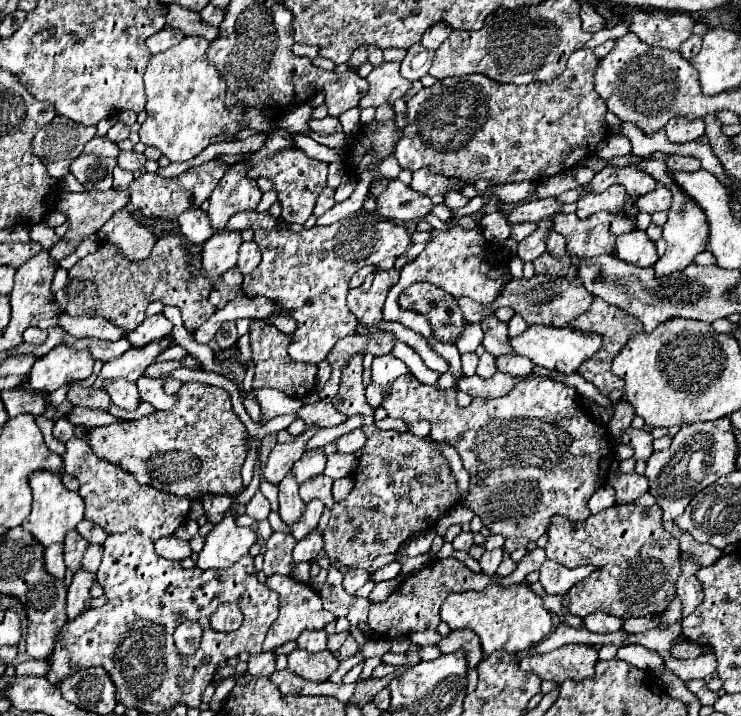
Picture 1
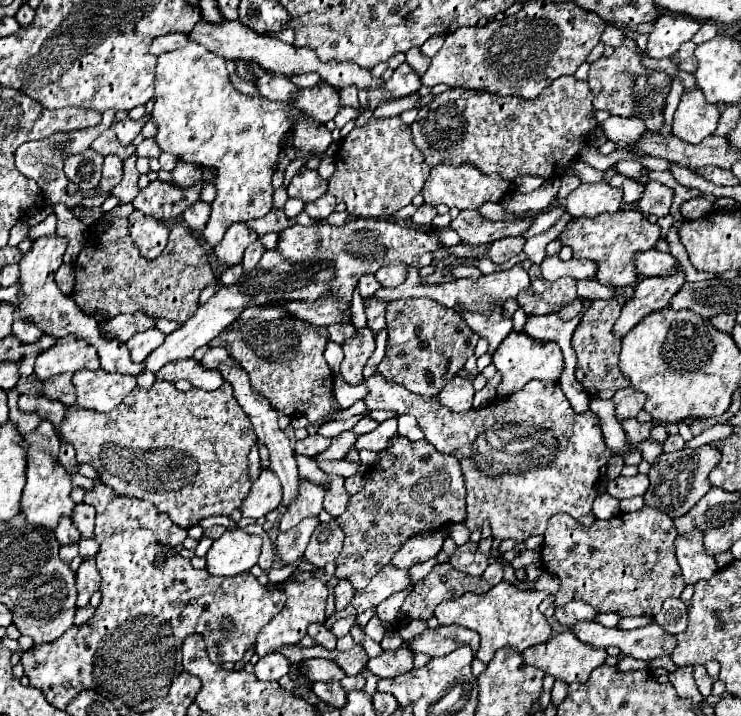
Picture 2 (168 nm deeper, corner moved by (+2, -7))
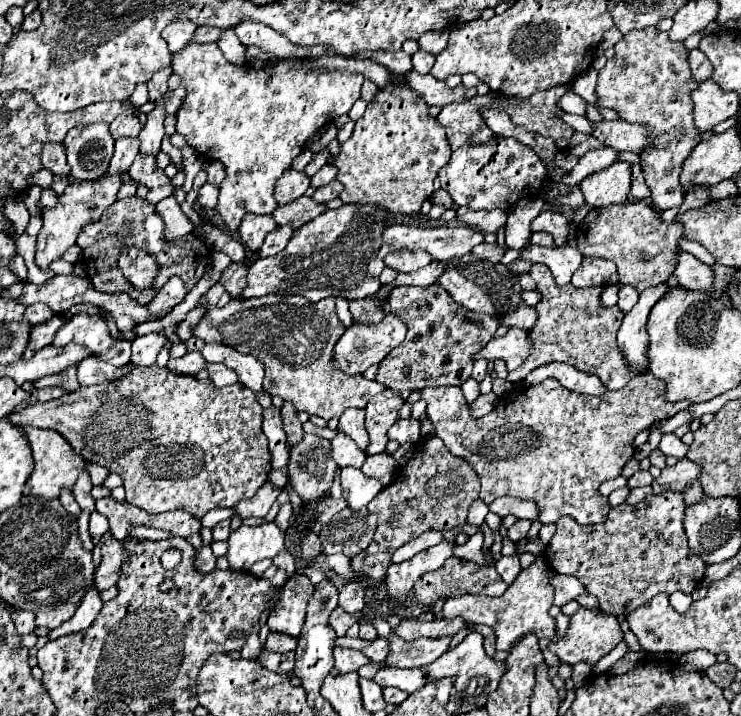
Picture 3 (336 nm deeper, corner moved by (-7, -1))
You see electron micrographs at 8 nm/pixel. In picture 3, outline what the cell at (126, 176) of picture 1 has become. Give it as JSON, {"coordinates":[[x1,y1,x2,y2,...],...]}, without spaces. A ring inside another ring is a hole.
{"coordinates":[[119,138,115,140,115,154,109,164,109,172,117,174,121,170,127,170,135,156,139,154,139,140,137,138]]}

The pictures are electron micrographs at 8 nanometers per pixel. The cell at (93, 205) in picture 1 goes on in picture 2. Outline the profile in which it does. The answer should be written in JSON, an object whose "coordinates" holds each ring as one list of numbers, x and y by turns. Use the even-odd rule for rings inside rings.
{"coordinates":[[136,154,124,162,124,180,112,190,112,196,116,196,120,200,120,204,130,204,134,200,134,196,138,196,138,192,140,192,140,188,138,188,140,174,138,174,134,162,136,162]]}

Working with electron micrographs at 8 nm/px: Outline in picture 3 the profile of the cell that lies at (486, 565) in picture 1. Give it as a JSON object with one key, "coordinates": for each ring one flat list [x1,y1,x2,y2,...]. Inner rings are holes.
{"coordinates":[[513,554,513,556,501,556,501,558,495,562,495,568,497,568,497,572,501,574,501,578,503,578,507,584,511,584,511,582,519,576,519,572,521,572,519,556,517,556,517,554]]}

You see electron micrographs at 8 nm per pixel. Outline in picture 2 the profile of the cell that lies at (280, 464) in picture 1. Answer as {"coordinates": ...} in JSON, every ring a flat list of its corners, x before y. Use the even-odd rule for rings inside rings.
{"coordinates":[[266,470,260,474,260,478,252,484,252,490,248,498,242,502,240,510,248,518,260,518,266,516,270,510,278,508,282,500,282,486,278,484,278,478,274,472]]}

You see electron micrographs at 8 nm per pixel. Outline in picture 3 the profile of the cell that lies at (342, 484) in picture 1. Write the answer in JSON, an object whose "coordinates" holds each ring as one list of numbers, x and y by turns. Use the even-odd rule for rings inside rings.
{"coordinates":[[375,454,375,456,367,456,361,470,363,474,371,476,371,478,379,478,383,484,391,484,395,474,397,474,397,462,393,456,389,454]]}

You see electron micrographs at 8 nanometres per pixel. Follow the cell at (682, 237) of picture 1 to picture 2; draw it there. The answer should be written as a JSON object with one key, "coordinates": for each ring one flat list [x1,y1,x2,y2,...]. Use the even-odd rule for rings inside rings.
{"coordinates":[[678,268,674,276,652,276,642,278,638,282,638,288,630,302,624,304,622,314,614,326,614,332,618,336,626,336,644,316,648,316,654,310,662,310,668,300,678,292,678,288,684,282,684,270]]}

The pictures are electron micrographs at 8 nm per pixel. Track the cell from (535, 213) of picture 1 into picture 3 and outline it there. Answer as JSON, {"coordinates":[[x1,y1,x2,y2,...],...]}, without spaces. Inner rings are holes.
{"coordinates":[[457,208,457,220,461,220,463,224,477,228,479,232,497,232,499,226,503,226,507,222,507,214,503,210,491,210,491,212,475,212,475,210,467,210,467,208]]}

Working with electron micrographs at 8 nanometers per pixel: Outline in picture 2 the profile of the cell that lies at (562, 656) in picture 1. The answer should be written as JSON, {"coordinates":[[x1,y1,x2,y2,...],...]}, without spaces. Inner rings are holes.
{"coordinates":[[564,630,562,634,552,636,548,642,524,650,522,656,524,656,524,660,526,660,528,666,540,668,544,674,554,676,556,680,562,680,562,682,570,684,570,682,586,682,588,676,590,676,590,672,594,668,598,668,598,666,604,664,606,650,594,650,588,644,582,644,570,630]]}

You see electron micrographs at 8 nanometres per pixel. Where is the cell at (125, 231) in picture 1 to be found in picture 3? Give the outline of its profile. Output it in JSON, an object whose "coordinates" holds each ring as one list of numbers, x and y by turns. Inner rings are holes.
{"coordinates":[[171,196,157,204,157,214,165,222,165,240,177,240,193,232,193,222,185,216,179,202]]}

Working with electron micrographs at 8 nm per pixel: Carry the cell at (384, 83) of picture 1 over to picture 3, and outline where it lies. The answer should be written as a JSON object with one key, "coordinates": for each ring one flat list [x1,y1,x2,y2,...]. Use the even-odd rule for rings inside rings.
{"coordinates":[[419,50,417,54,413,54,413,68,415,68,419,74,427,74,427,72,431,70,433,62,435,62,435,54,431,54,431,52]]}

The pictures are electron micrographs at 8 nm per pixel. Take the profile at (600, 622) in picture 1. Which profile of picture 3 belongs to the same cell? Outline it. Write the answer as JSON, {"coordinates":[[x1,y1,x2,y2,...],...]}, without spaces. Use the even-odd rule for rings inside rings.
{"coordinates":[[555,574,549,580,549,584,555,588,555,598,553,598,555,606,563,606,563,604,575,600,577,596,587,594,587,590,583,590,579,586,579,580,575,576,559,576,559,574]]}

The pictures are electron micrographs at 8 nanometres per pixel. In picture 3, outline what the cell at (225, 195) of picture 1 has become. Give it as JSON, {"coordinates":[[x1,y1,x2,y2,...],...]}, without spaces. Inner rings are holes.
{"coordinates":[[189,44,181,52,173,54,173,70,183,76,183,86,187,88,187,98,177,112,177,132,183,134,191,148,195,148,203,158,213,158,223,162,227,178,221,182,217,214,225,222,229,232,237,232,239,222,245,214,271,214,277,208,273,186,291,168,297,154,303,152,307,140,315,136,325,124,333,122,341,114,347,114,355,100,359,100,363,76,359,72,347,70,311,70,295,60,295,68,287,60,277,62,277,66,253,68,235,66,227,62,217,44]]}

